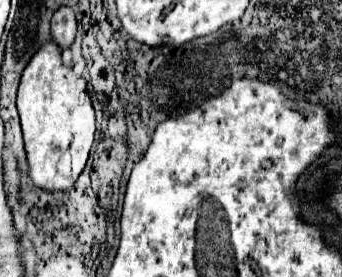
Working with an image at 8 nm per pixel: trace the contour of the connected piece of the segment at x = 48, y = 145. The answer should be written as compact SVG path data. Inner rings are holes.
M49 42L41 46L23 70L17 92L17 110L21 116L29 178L37 188L47 192L63 192L73 188L85 168L95 134L95 112L85 90L85 80L77 78L71 68L65 68L63 64L61 72L59 48L55 42ZM61 82L65 88L61 88Z

